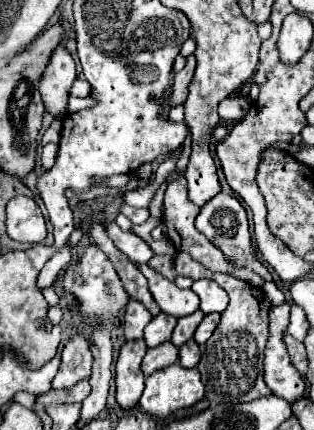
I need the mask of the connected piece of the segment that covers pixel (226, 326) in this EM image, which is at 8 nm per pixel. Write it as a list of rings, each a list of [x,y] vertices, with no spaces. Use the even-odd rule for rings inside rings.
[[[177,254],[175,270],[181,276],[189,276],[193,280],[197,278],[209,278],[215,280],[227,294],[229,294],[229,306],[221,314],[221,322],[215,328],[213,336],[201,346],[201,360],[197,364],[197,370],[201,372],[201,380],[205,384],[205,396],[213,404],[229,404],[229,402],[249,402],[261,396],[269,396],[269,388],[263,382],[263,352],[265,342],[269,338],[269,310],[271,302],[265,296],[261,288],[249,286],[247,282],[241,282],[239,278],[223,272],[211,272],[203,268],[197,260],[193,260],[189,254]]]

